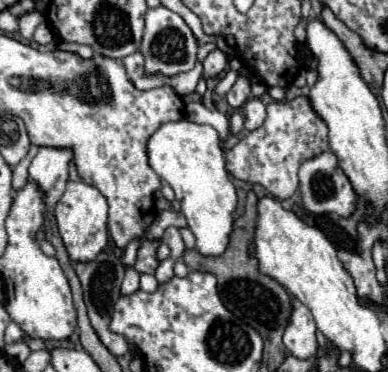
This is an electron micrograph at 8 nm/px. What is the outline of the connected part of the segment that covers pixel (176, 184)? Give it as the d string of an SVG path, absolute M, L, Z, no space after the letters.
M189 119L167 121L147 139L147 159L151 169L175 191L175 199L181 203L181 211L197 239L197 251L201 251L201 255L221 255L233 229L237 193L225 171L217 131Z

